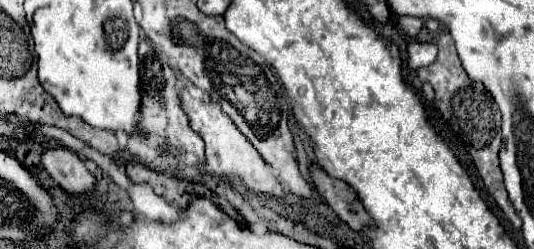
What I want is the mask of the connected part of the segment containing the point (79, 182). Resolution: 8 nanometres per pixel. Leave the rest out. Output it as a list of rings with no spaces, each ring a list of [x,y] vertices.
[[[67,148],[43,150],[41,162],[45,172],[69,194],[81,194],[93,188],[95,178],[79,160],[79,156]]]

